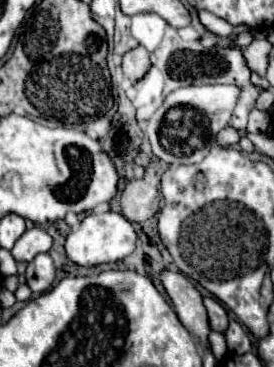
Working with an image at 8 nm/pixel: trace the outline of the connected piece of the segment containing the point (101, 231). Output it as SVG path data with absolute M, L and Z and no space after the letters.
M104 212L104 214L90 214L82 220L78 232L70 232L66 238L66 256L84 268L98 266L98 264L112 264L118 262L134 252L136 246L136 232L132 224L116 212Z

